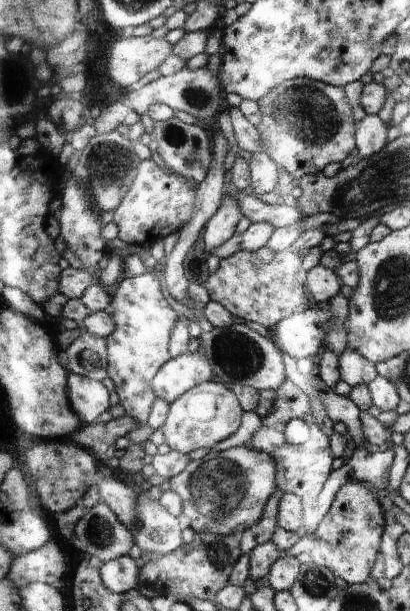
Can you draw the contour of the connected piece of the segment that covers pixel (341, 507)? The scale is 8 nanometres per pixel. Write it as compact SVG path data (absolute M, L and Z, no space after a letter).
M360 481L348 483L340 489L326 521L316 533L320 543L314 551L314 563L322 563L333 569L342 581L348 581L352 585L366 583L372 577L376 561L380 559L384 531L387 531L386 517L376 493L372 493Z

